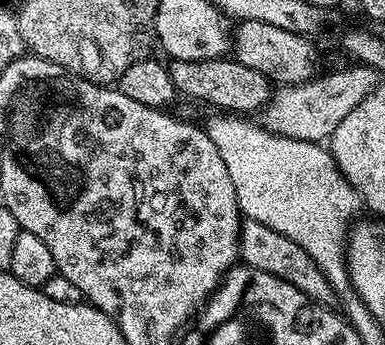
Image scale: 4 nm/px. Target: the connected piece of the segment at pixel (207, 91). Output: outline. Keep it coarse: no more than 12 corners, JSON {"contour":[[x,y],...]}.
{"contour":[[230,56],[171,61],[176,94],[255,115],[272,82]]}

